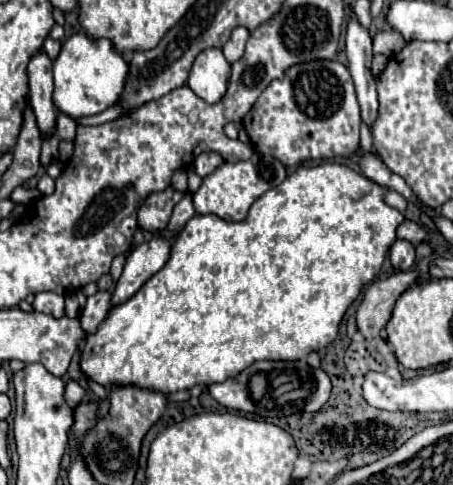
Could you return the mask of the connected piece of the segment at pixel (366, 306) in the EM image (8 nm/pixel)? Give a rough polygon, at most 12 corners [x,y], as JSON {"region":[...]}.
{"region":[[398,272],[368,286],[356,312],[370,340],[392,316],[394,302],[418,272]]}

